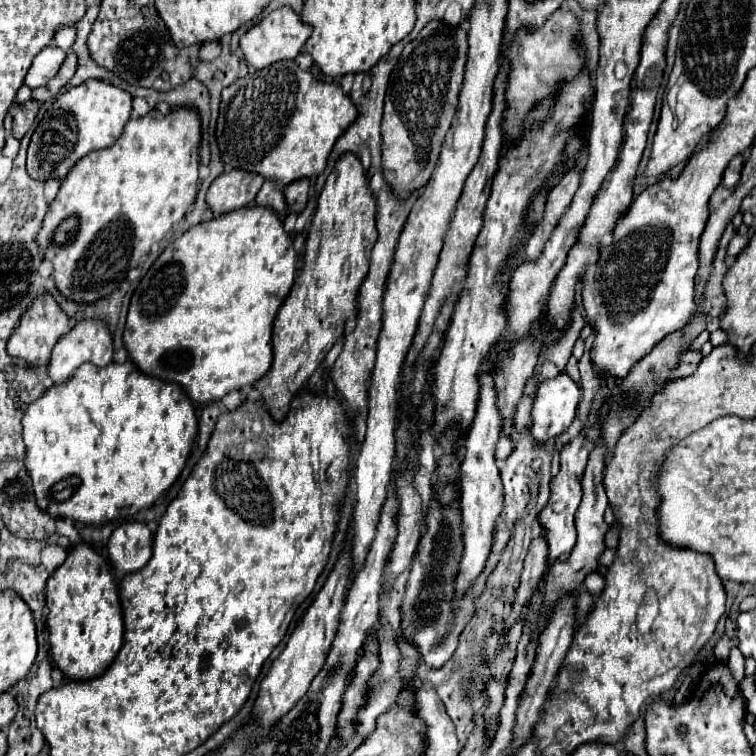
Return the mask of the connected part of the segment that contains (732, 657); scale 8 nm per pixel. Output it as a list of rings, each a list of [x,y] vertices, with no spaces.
[[[737,647],[732,648],[729,653],[728,666],[731,669],[734,681],[737,683],[740,683],[745,676],[744,662],[745,657],[741,651]]]

